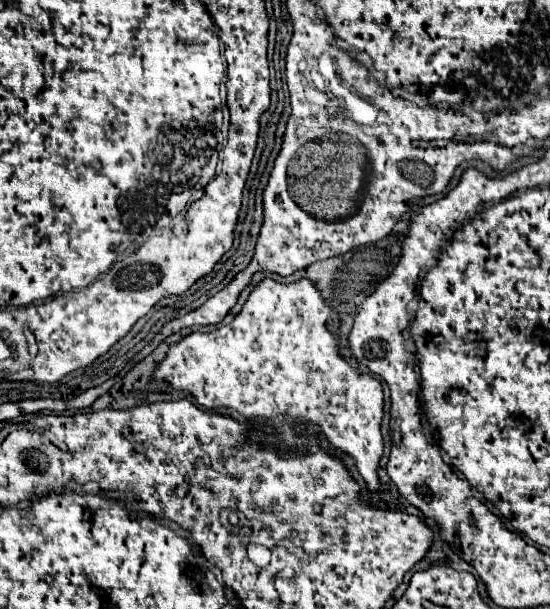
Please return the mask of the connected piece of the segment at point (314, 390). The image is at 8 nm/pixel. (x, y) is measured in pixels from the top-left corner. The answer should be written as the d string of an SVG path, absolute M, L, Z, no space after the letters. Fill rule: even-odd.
M264 278L250 294L242 312L230 324L208 334L194 332L170 346L168 356L156 368L154 378L160 376L162 380L168 380L172 388L190 392L196 402L208 410L230 408L238 410L246 418L290 414L318 424L320 432L334 448L344 450L356 460L368 490L374 494L380 488L376 468L384 450L380 434L380 422L384 416L382 386L370 374L354 372L342 356L338 356L338 342L332 342L332 314L336 316L336 310L322 302L320 292L308 280L298 280L286 286L272 278ZM254 342L260 346L254 348Z

